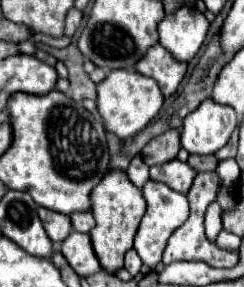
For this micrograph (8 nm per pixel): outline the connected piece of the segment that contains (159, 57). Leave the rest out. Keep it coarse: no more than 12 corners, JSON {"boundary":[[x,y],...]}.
{"boundary":[[161,44],[135,64],[169,98],[183,80],[187,64]]}

